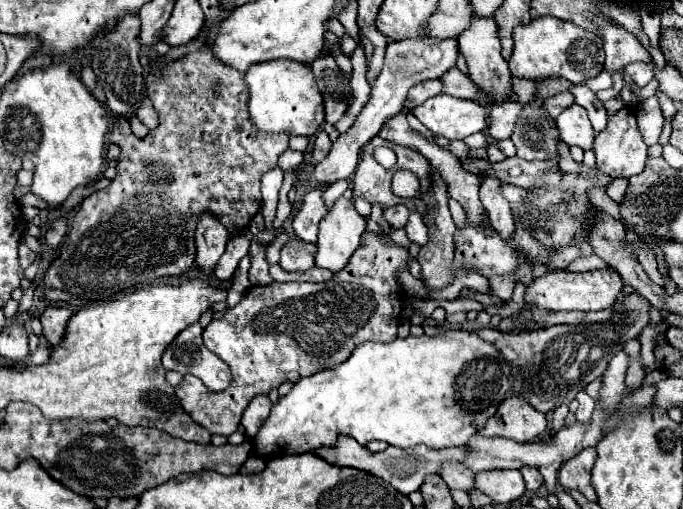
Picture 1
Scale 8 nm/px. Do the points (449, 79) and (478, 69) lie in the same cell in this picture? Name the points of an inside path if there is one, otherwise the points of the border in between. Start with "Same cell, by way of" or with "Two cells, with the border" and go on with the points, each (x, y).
Two cells, with the border (469, 73), (472, 83), (486, 91), (491, 99)

